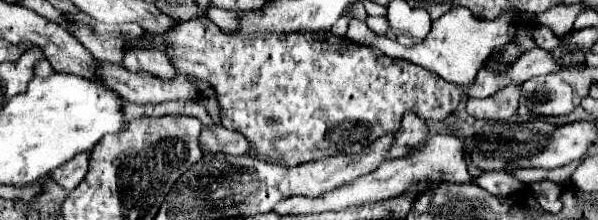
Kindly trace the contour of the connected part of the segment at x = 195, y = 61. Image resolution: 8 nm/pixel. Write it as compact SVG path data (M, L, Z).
M207 17L195 18L193 24L187 20L187 22L177 22L173 26L173 30L169 30L167 34L141 34L137 36L135 40L145 40L149 42L151 46L155 46L157 50L163 50L167 52L167 56L171 58L173 66L177 68L179 74L187 76L187 78L195 78L195 80L201 80L201 82L209 82L213 86L213 90L217 92L217 100L219 100L219 112L221 112L221 124L229 130L235 130L235 132L241 132L251 144L253 144L253 150L251 150L251 156L253 158L259 158L263 162L277 162L277 164L283 164L283 166L297 166L297 164L303 164L303 162L311 162L311 160L321 160L325 156L335 156L335 154L355 154L355 152L361 152L363 148L367 148L371 142L375 142L377 138L385 136L385 134L395 134L399 128L401 128L401 118L405 112L415 112L419 118L423 120L445 120L447 116L451 116L455 112L455 108L459 106L461 98L467 96L467 98L487 98L489 94L495 94L497 90L505 88L509 82L513 84L523 84L525 80L529 80L531 76L541 76L541 74L549 74L549 72L557 72L559 66L557 62L551 58L551 54L547 54L545 50L541 48L533 48L529 52L525 52L515 64L511 64L507 70L491 70L487 66L483 66L479 72L477 72L477 78L471 86L457 86L453 82L447 82L443 80L439 74L431 72L431 70L425 70L423 66L417 66L417 64L411 64L409 60L401 60L401 58L389 58L385 56L383 52L371 48L371 46L363 46L363 44L355 44L347 38L339 38L331 32L301 32L301 34L253 34L253 38L241 38L238 36L229 36L223 34L219 28Z

